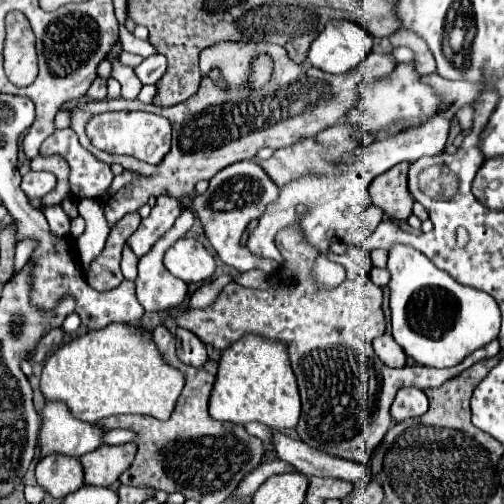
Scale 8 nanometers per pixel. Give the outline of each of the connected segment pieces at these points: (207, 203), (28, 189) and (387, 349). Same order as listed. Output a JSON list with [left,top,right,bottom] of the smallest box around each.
[[192,161,280,273],[22,171,56,201],[374,333,406,367]]

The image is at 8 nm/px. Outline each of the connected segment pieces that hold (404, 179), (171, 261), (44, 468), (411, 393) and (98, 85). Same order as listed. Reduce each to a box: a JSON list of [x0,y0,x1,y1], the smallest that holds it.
[[370,163,414,221],[164,237,216,283],[36,457,84,499],[392,387,428,421],[88,77,106,101]]

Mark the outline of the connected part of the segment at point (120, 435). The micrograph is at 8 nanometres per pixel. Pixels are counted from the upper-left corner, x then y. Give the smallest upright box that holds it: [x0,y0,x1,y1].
[102,429,136,445]

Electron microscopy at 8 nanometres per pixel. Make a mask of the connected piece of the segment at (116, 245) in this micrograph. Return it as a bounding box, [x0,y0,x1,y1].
[88,213,140,291]

